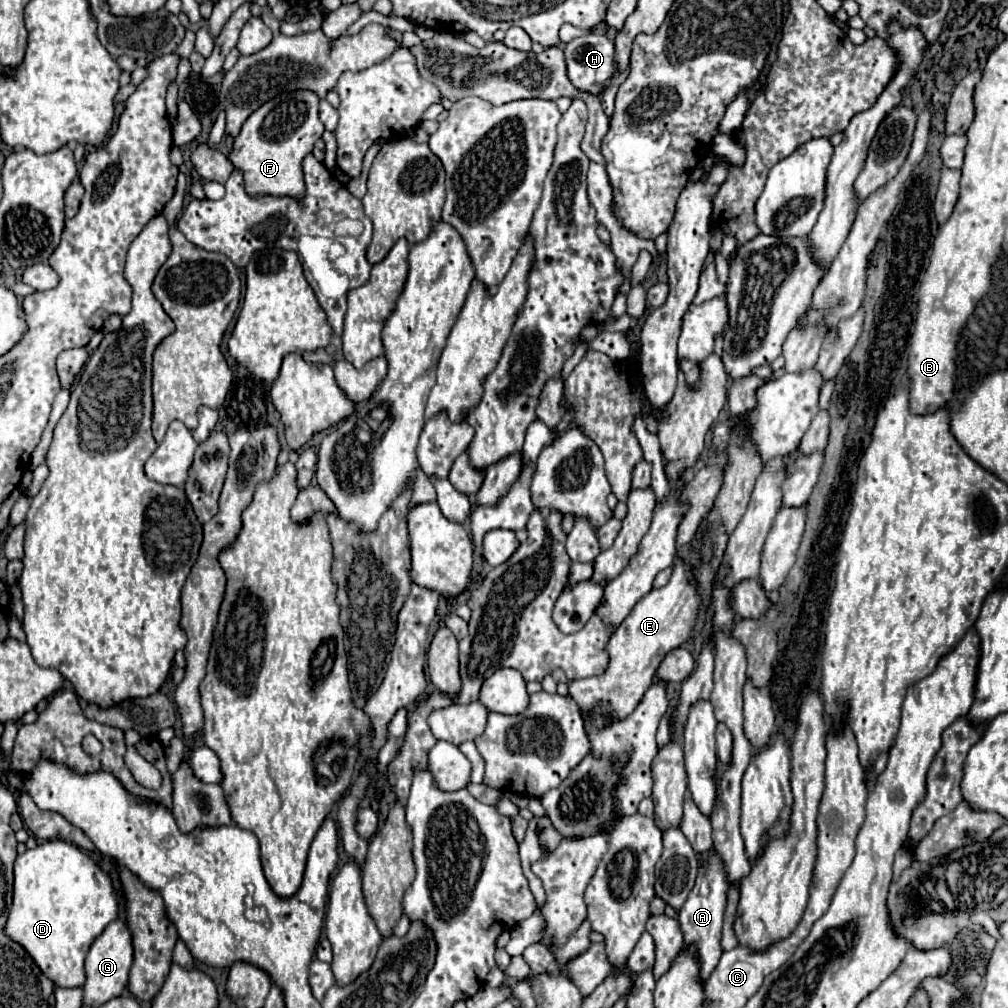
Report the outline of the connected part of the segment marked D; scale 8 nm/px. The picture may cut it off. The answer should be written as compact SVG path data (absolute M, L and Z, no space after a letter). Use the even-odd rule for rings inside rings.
M55 839L39 843L35 849L27 849L15 861L15 891L13 891L13 907L7 919L5 933L13 937L13 941L25 945L27 953L37 961L39 969L55 983L55 985L83 985L85 983L85 955L93 945L95 937L103 933L103 929L117 919L119 903L113 887L113 879L105 873L87 853L83 853L77 845Z

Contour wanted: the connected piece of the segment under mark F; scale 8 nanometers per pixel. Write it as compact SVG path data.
M313 91L279 93L247 117L235 137L229 159L235 169L243 171L249 195L301 197L305 191L301 161L313 151L317 135L321 137L323 131L325 127L319 121L319 97Z

